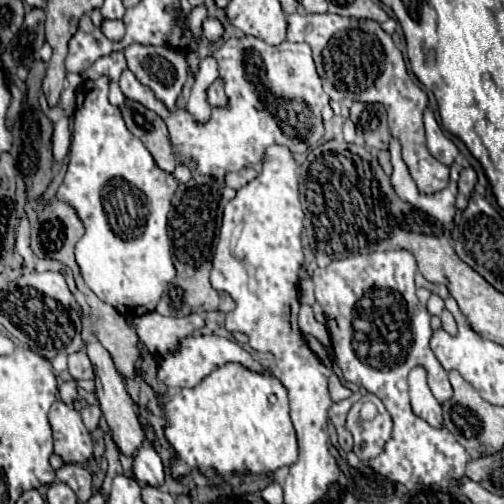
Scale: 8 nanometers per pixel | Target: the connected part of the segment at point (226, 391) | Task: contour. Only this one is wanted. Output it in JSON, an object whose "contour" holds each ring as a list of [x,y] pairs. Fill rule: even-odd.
{"contour":[[[226,364],[206,376],[196,388],[182,388],[170,400],[162,400],[160,408],[166,418],[164,436],[174,448],[174,456],[170,460],[170,474],[174,480],[182,480],[192,472],[204,476],[208,470],[214,470],[218,480],[230,482],[236,474],[270,474],[282,466],[292,466],[298,460],[288,394],[274,376],[262,376],[238,364]]]}

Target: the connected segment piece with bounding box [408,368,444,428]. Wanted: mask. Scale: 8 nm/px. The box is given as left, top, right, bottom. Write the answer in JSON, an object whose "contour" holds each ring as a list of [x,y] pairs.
{"contour":[[[414,368],[408,376],[408,384],[410,384],[410,404],[414,414],[434,428],[444,428],[442,408],[426,384],[426,372],[422,368]]]}

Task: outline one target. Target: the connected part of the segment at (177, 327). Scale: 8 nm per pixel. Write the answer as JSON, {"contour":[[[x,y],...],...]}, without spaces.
{"contour":[[[150,312],[132,320],[140,342],[150,350],[150,354],[168,356],[174,352],[184,338],[202,330],[206,326],[200,314],[190,314],[186,318],[168,318],[158,312]]]}

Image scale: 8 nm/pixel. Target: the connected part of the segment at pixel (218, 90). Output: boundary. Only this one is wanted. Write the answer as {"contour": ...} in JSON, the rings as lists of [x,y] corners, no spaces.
{"contour":[[[216,80],[210,86],[210,90],[208,90],[208,102],[210,102],[210,106],[222,106],[222,104],[226,104],[226,96],[224,96],[220,80]]]}

